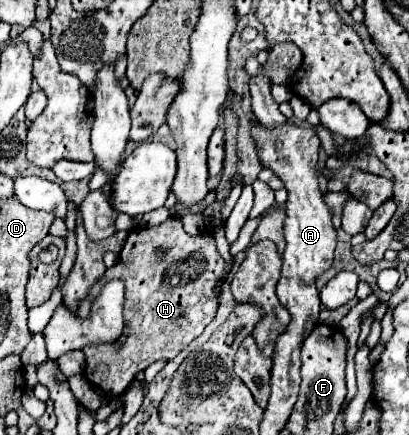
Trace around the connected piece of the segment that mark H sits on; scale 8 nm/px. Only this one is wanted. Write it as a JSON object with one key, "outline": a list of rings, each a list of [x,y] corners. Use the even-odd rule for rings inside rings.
{"outline":[[[169,217],[165,223],[155,225],[155,227],[137,227],[129,233],[123,249],[121,249],[121,259],[117,265],[105,271],[101,281],[91,289],[89,295],[81,301],[77,315],[86,318],[91,313],[91,305],[99,296],[103,285],[113,279],[121,279],[125,285],[125,303],[123,303],[123,323],[127,329],[127,339],[125,343],[97,343],[91,347],[83,347],[85,353],[85,377],[93,383],[99,385],[107,395],[121,395],[129,383],[137,377],[139,371],[147,369],[151,363],[165,359],[171,361],[175,359],[195,337],[203,333],[203,329],[211,323],[217,311],[217,297],[213,295],[213,287],[219,281],[219,277],[225,273],[227,263],[223,257],[217,253],[215,239],[209,233],[191,237],[183,231],[183,223],[177,217]],[[155,249],[171,249],[167,251],[165,259],[155,257]]]}

